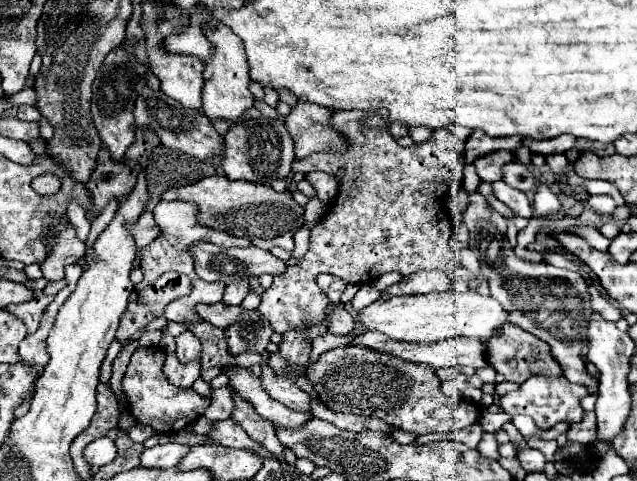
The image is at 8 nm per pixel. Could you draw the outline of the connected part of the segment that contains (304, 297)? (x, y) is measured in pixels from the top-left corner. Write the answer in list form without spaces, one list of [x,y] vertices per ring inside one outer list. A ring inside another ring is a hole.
[[[340,110],[334,112],[332,116],[332,126],[340,134],[344,134],[348,142],[352,142],[346,152],[314,152],[308,158],[296,160],[292,164],[294,174],[322,170],[340,176],[340,190],[328,212],[322,216],[320,224],[310,230],[310,248],[306,256],[300,258],[294,266],[288,266],[284,274],[280,276],[276,274],[272,286],[262,294],[262,302],[258,310],[268,318],[274,332],[284,334],[296,326],[312,328],[314,324],[326,318],[330,300],[314,282],[316,276],[322,272],[344,278],[348,284],[370,284],[378,276],[392,270],[408,276],[418,270],[434,268],[448,274],[450,280],[468,276],[468,270],[460,264],[458,256],[448,246],[452,234],[452,214],[446,208],[444,200],[450,194],[450,186],[456,178],[456,170],[462,170],[464,166],[462,164],[464,142],[468,140],[472,130],[468,130],[466,126],[444,126],[440,130],[434,130],[432,136],[422,144],[412,144],[408,148],[402,148],[390,136],[388,126],[376,126],[376,130],[372,130],[370,126],[364,126],[360,118],[364,118],[360,110]]]

